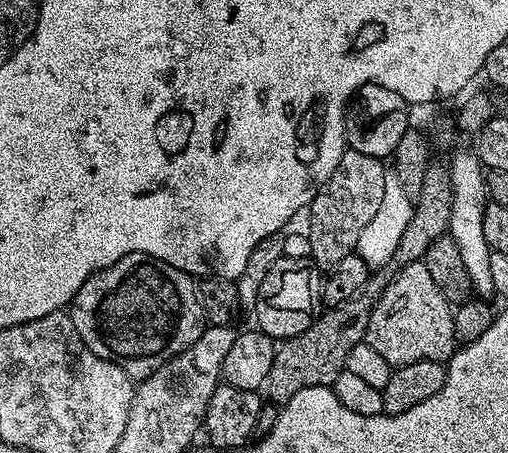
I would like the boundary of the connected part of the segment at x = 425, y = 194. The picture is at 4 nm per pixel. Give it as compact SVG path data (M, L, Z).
M428 171L425 186L421 186L421 194L418 200L414 201L411 221L405 228L405 234L401 236L401 246L397 246L394 260L374 274L368 275L365 294L353 296L345 302L323 310L327 312L320 311L312 319L309 330L291 336L276 347L273 366L261 389L262 395L270 403L272 400L275 406L281 406L289 398L293 398L297 390L305 390L318 384L334 385L339 373L347 367L347 359L353 346L364 343L371 321L371 309L375 307L379 295L386 290L392 275L407 264L423 260L429 249L441 237L448 235L451 227L451 181L446 171L435 171Z

